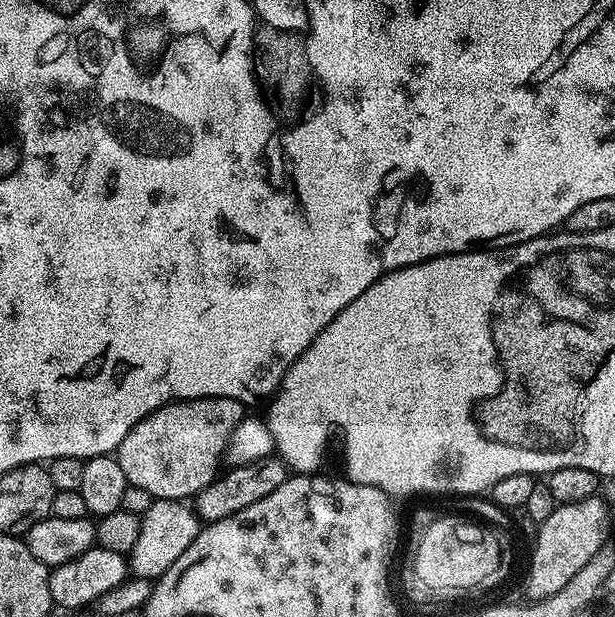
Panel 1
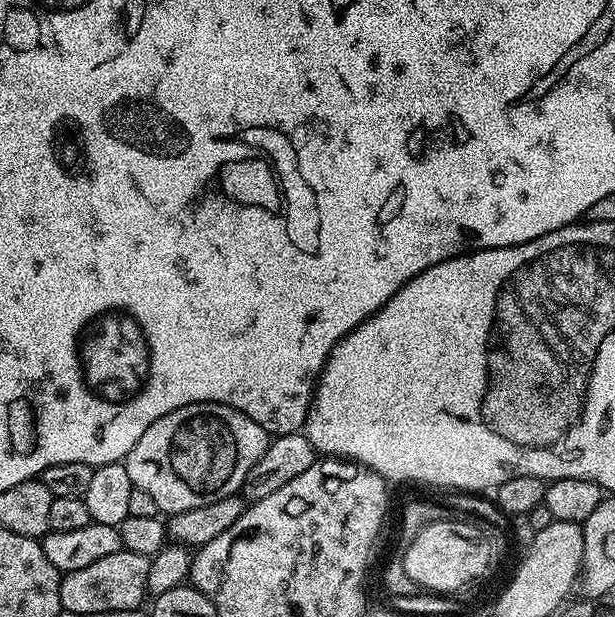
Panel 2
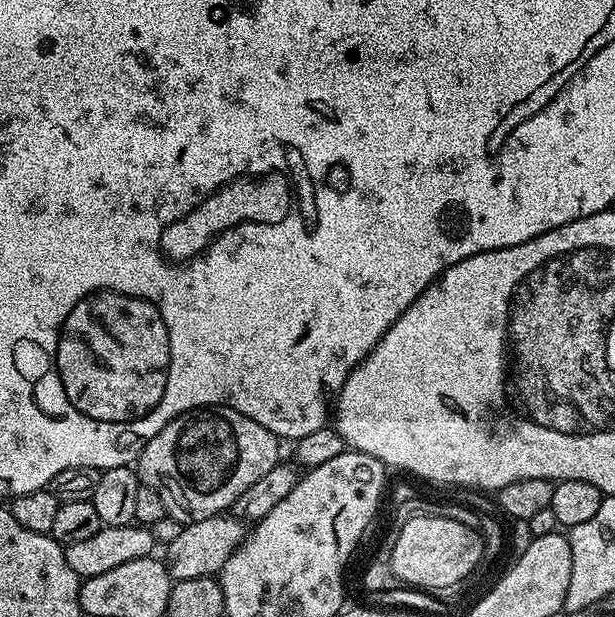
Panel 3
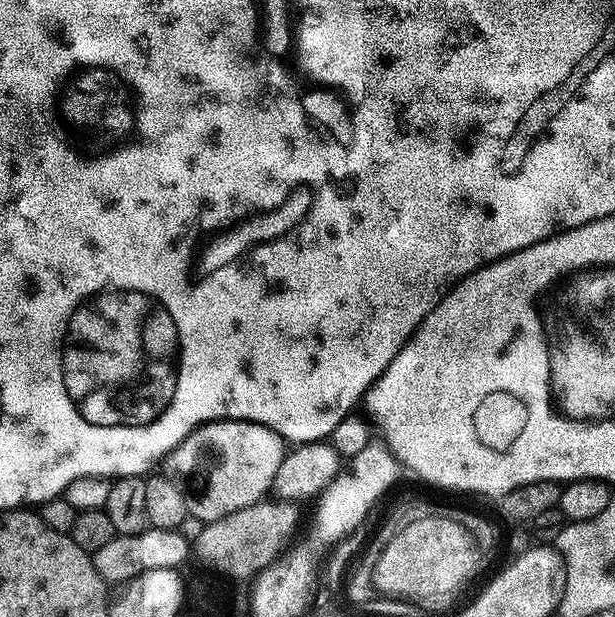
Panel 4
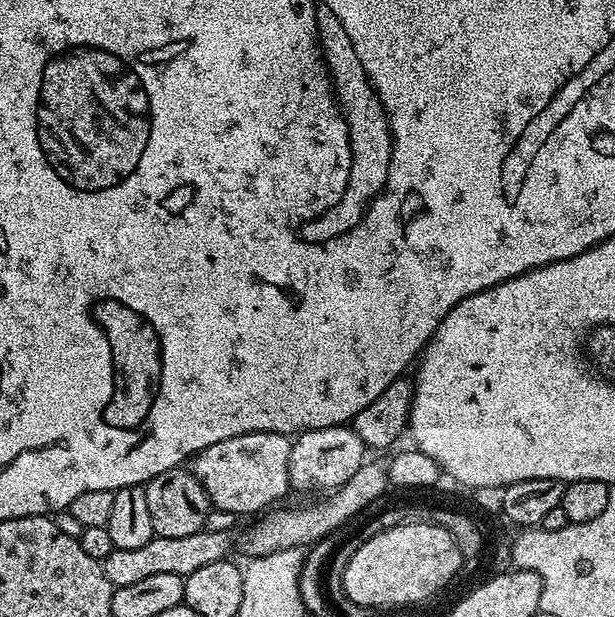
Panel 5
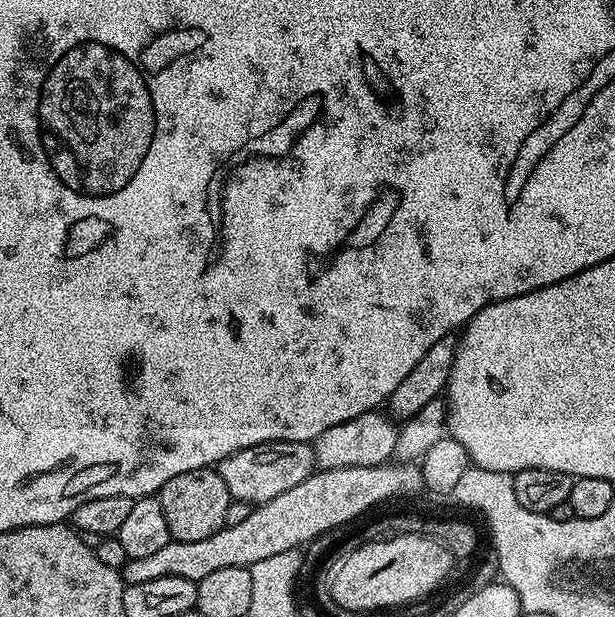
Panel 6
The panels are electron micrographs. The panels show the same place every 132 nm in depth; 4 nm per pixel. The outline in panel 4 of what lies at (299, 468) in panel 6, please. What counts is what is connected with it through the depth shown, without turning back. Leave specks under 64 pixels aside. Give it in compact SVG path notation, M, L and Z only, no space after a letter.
M215 420L194 429L164 457L162 468L168 480L182 490L188 514L207 522L265 499L272 492L272 479L285 451L284 439L266 426L249 420Z

